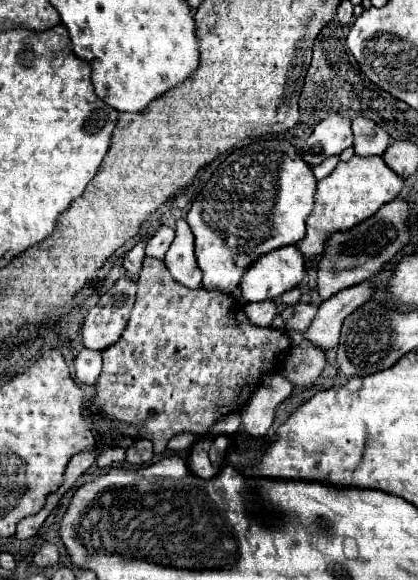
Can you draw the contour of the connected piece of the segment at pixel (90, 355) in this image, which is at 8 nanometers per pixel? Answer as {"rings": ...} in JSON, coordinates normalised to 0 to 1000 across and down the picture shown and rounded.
{"rings":[[[199,602],[179,616],[179,647],[203,664],[227,664],[232,653],[237,653],[237,647],[242,647],[242,636],[246,636],[242,605]]]}

